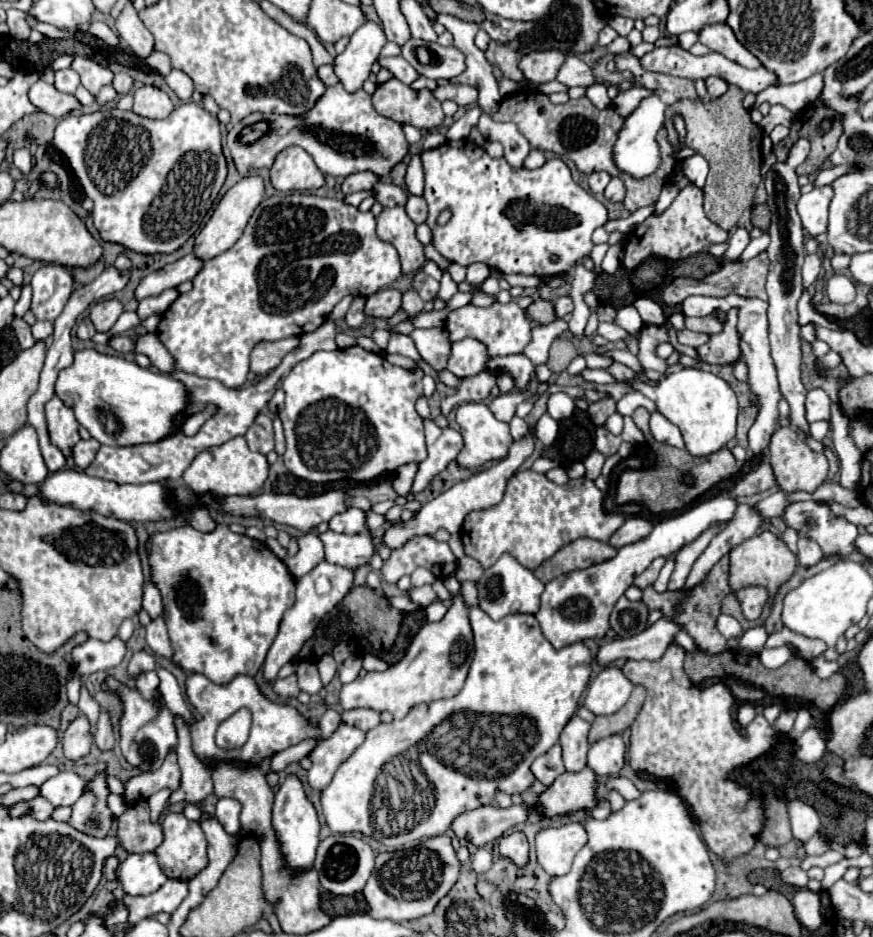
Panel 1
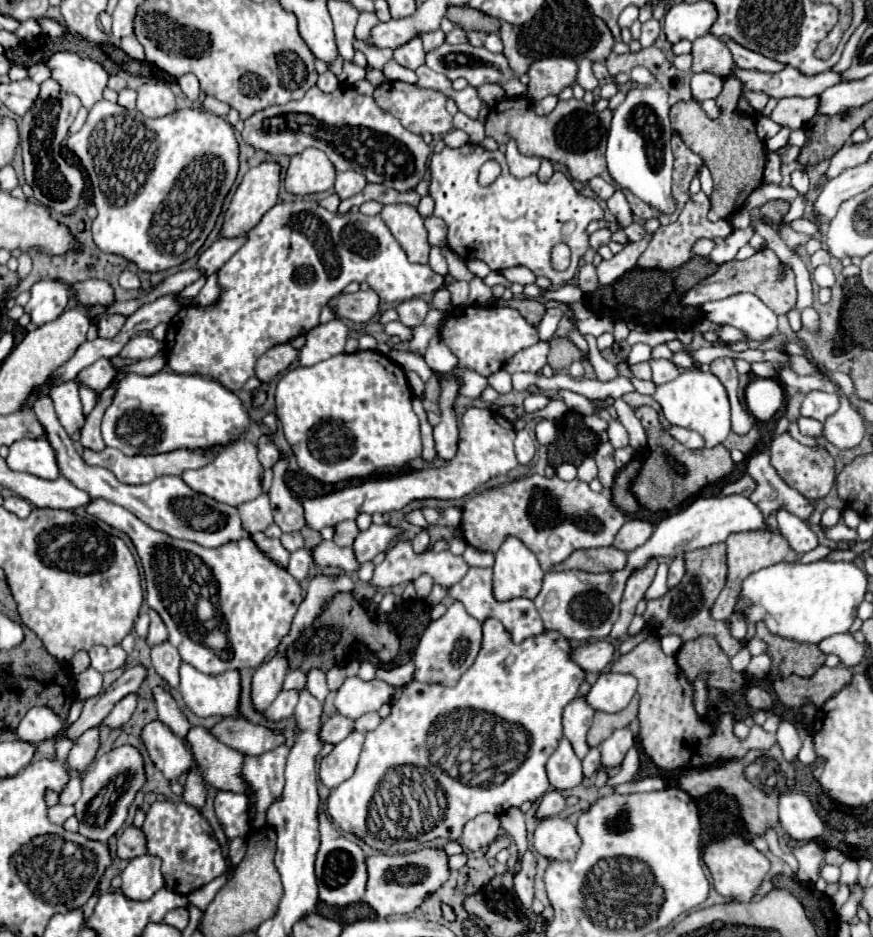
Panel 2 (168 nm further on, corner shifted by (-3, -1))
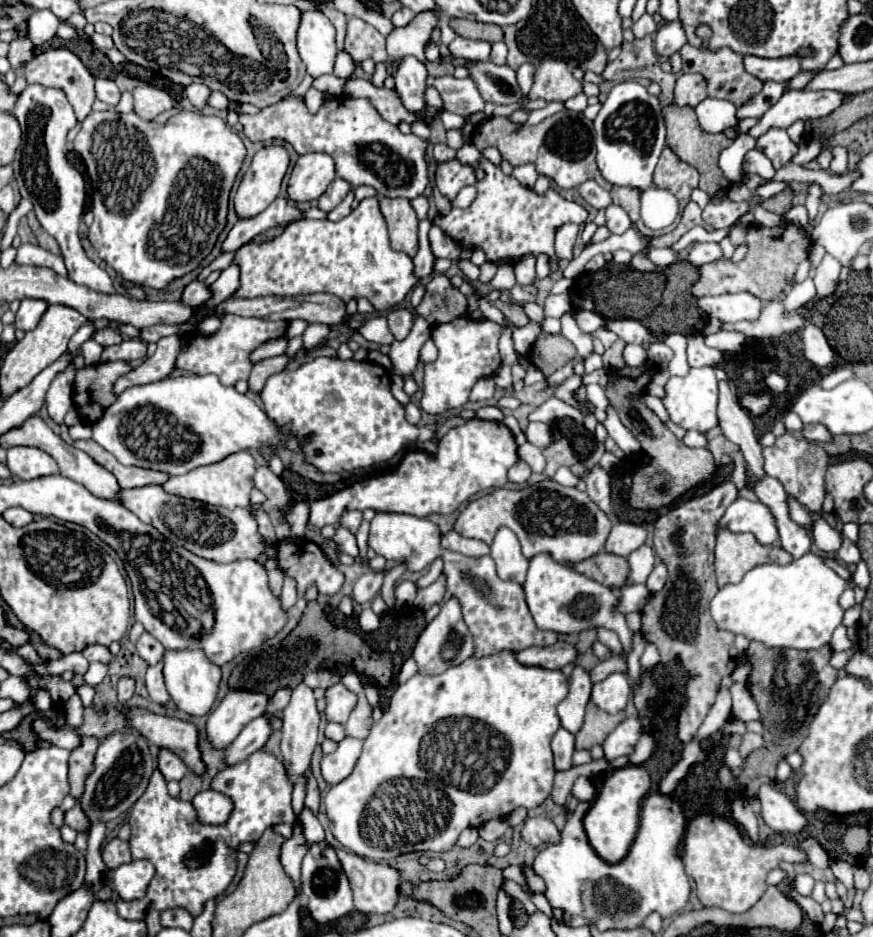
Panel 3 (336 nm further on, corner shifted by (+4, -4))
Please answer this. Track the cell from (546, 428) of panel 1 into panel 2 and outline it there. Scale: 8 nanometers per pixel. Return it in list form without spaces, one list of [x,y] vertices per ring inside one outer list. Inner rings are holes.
[[[538,421],[536,425],[536,439],[542,443],[542,445],[550,445],[554,439],[556,439],[556,427],[552,421]]]

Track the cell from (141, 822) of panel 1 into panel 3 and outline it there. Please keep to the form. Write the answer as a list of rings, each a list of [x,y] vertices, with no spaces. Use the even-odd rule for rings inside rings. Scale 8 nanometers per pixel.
[[[113,838],[113,840],[109,840],[109,842],[103,846],[101,858],[103,858],[103,862],[105,862],[105,866],[107,866],[109,870],[115,870],[117,866],[131,862],[129,844],[127,844],[125,840],[121,840],[121,838]]]

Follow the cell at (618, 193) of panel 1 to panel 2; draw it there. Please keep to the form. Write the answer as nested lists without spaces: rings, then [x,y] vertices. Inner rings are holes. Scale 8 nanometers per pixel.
[[[616,189],[614,195],[608,199],[608,209],[618,219],[620,227],[628,227],[632,223],[630,205],[628,205],[628,201],[626,201],[626,197],[624,197],[624,193],[620,189]]]

